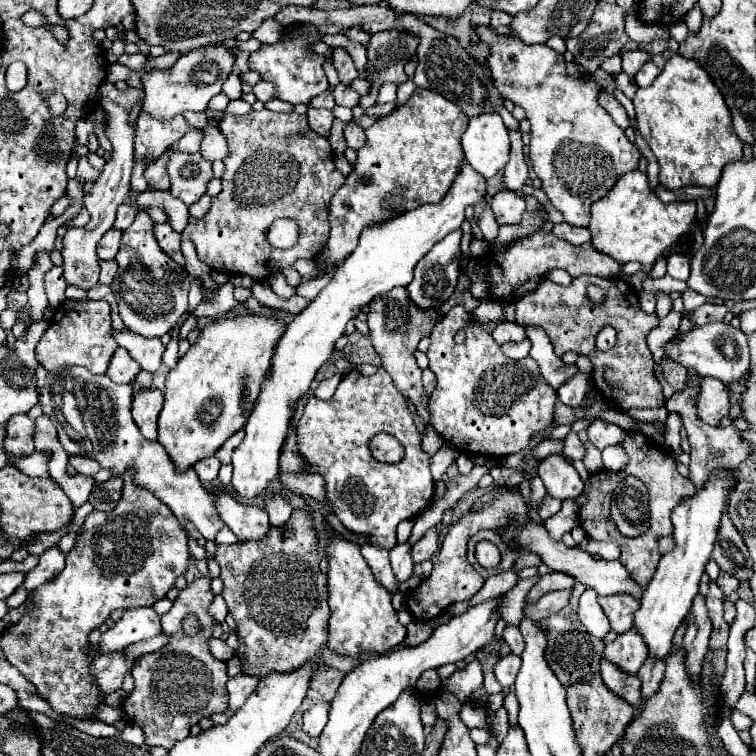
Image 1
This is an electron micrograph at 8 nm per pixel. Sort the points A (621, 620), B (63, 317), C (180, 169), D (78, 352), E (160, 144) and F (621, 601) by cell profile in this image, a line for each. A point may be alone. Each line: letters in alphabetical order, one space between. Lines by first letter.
A F
B D
C
E

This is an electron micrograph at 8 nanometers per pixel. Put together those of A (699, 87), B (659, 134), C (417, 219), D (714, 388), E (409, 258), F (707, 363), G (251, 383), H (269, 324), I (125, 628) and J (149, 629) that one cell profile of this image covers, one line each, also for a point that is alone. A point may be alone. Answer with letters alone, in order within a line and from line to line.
A B
C E
D
F
G H
I J

